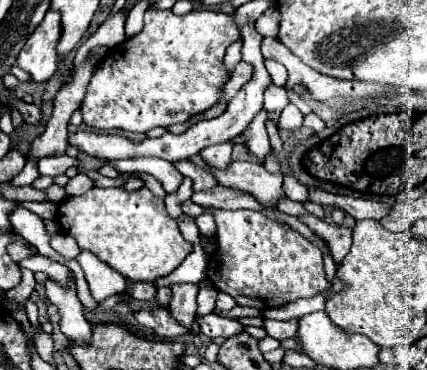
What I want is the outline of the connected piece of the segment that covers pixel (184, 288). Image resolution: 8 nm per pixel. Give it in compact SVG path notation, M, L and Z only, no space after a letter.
M174 284L172 286L174 298L168 306L170 316L184 326L188 332L192 332L192 324L196 318L196 294L198 286L196 284Z

